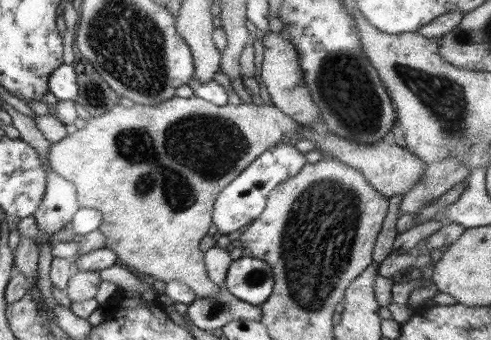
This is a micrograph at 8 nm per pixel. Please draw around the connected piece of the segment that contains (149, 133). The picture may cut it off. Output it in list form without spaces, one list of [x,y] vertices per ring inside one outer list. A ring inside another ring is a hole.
[[[177,96],[171,97],[165,102],[161,102],[157,105],[147,106],[134,104],[129,108],[123,108],[123,106],[113,106],[109,111],[105,111],[103,114],[97,117],[91,117],[85,121],[85,125],[81,129],[77,129],[73,134],[66,135],[59,142],[51,142],[49,144],[49,150],[47,150],[47,163],[51,167],[51,171],[55,171],[57,175],[66,181],[71,182],[75,188],[77,196],[78,207],[93,208],[97,210],[101,216],[101,223],[99,223],[98,231],[105,236],[105,248],[113,251],[116,254],[117,260],[121,260],[123,266],[134,268],[137,272],[143,272],[147,276],[151,276],[155,280],[161,280],[161,282],[171,282],[171,280],[177,280],[186,284],[194,293],[196,297],[211,297],[217,295],[221,291],[221,287],[215,286],[209,278],[207,278],[207,270],[204,266],[204,253],[199,250],[199,241],[207,234],[207,228],[212,223],[212,207],[215,203],[215,198],[223,187],[226,187],[229,182],[233,180],[257,155],[265,152],[269,147],[281,142],[282,136],[289,136],[289,138],[297,134],[301,139],[307,139],[318,146],[324,154],[329,154],[331,158],[337,159],[339,162],[346,164],[358,170],[365,180],[373,187],[373,190],[379,192],[384,197],[392,197],[401,195],[405,191],[408,191],[421,179],[423,171],[425,171],[425,164],[421,162],[417,156],[413,156],[411,152],[401,146],[397,146],[393,143],[385,143],[382,140],[379,142],[373,142],[369,146],[365,144],[355,144],[355,142],[349,142],[345,138],[339,138],[335,134],[318,134],[313,130],[308,131],[299,125],[294,120],[291,120],[289,116],[283,114],[273,104],[261,104],[255,105],[253,103],[239,103],[233,105],[227,103],[223,106],[215,106],[202,98],[195,96],[190,98],[181,98]]]

